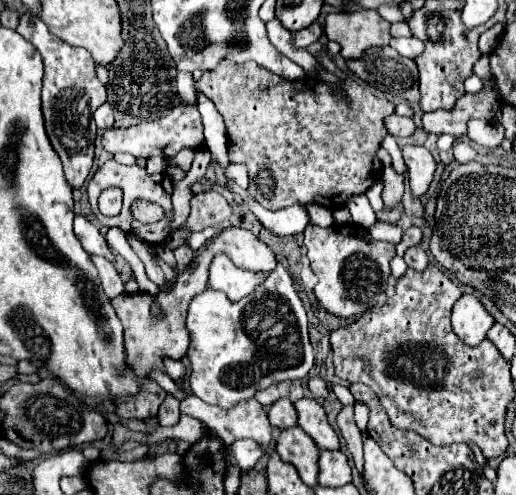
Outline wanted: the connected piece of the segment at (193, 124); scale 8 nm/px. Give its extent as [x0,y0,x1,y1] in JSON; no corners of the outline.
[105,104,203,158]

